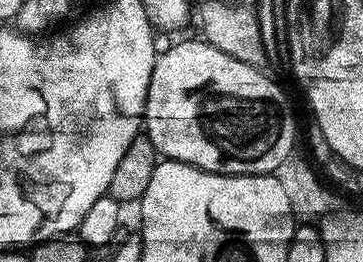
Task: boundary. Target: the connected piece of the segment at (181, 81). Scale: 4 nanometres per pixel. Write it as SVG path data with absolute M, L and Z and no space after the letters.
M181 41L162 52L151 71L145 100L143 133L162 158L182 161L208 173L227 173L238 177L248 173L276 174L277 168L294 152L297 121L285 93L265 71L239 63L231 55L211 47L206 41Z

